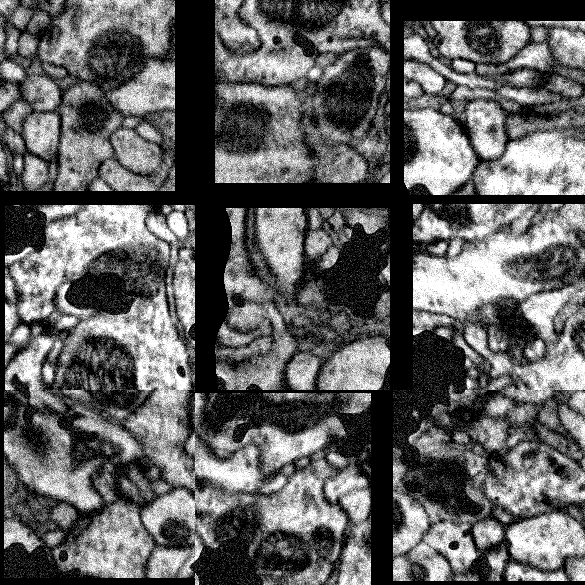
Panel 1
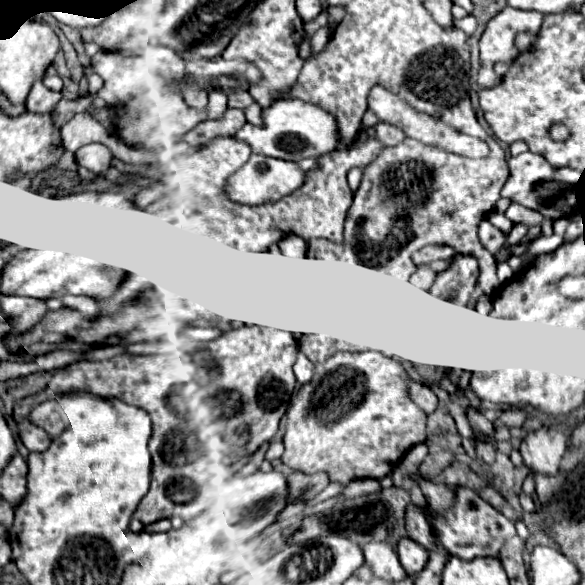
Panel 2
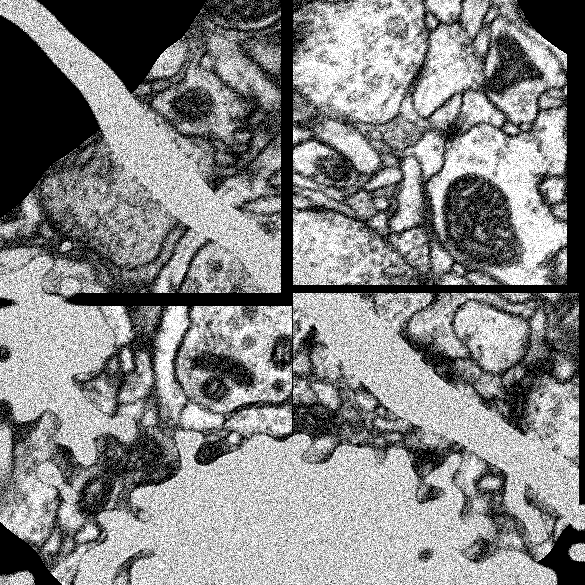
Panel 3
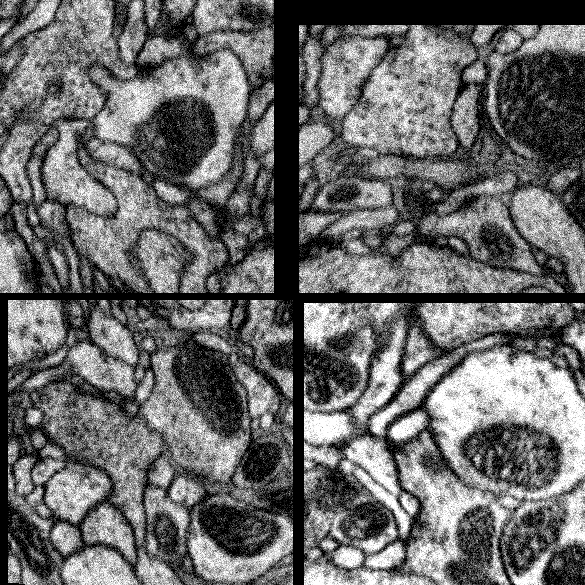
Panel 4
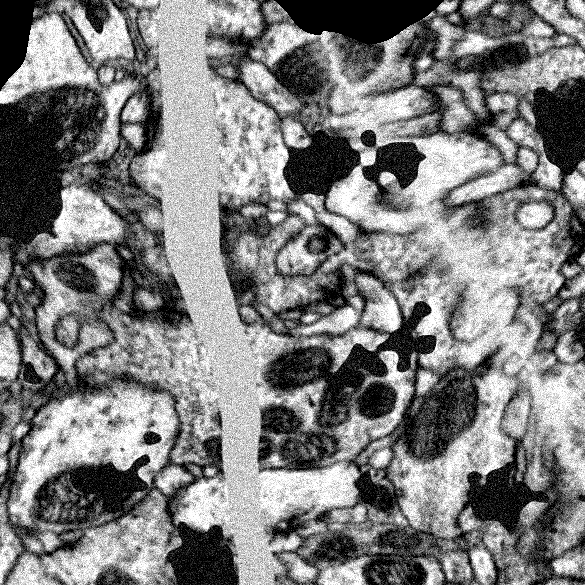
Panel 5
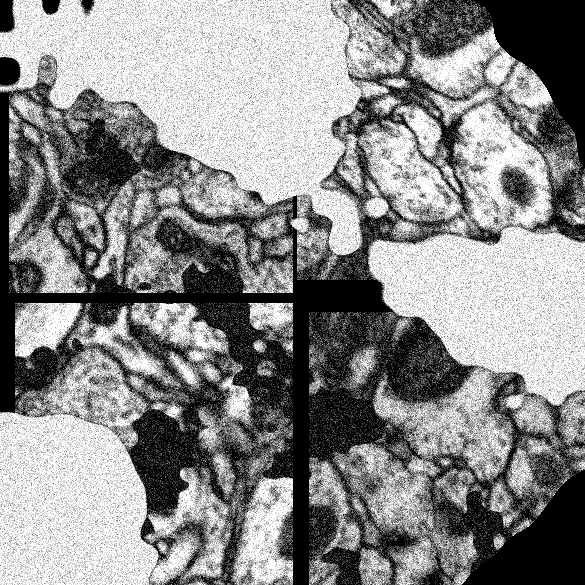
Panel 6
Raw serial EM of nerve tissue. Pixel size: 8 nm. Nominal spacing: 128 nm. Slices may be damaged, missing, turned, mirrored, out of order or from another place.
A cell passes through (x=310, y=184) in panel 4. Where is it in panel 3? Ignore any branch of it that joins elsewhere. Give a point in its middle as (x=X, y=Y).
(x=360, y=202)

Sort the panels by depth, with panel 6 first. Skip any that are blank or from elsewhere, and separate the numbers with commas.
6, 3, 4, 5, 2, 1

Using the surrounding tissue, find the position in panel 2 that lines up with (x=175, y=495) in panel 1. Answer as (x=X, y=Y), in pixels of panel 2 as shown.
(x=280, y=109)

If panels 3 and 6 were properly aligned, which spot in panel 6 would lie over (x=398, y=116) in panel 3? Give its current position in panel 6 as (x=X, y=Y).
(x=338, y=458)

